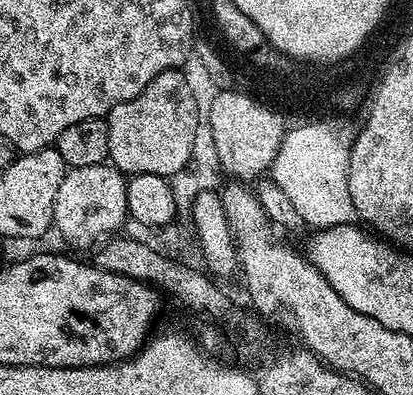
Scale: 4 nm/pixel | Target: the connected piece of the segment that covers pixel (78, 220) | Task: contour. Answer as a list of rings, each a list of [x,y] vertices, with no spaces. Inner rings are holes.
[[[102,163],[88,168],[72,168],[61,181],[56,194],[53,218],[55,231],[76,248],[88,248],[119,233],[128,220],[127,179],[121,171]]]

